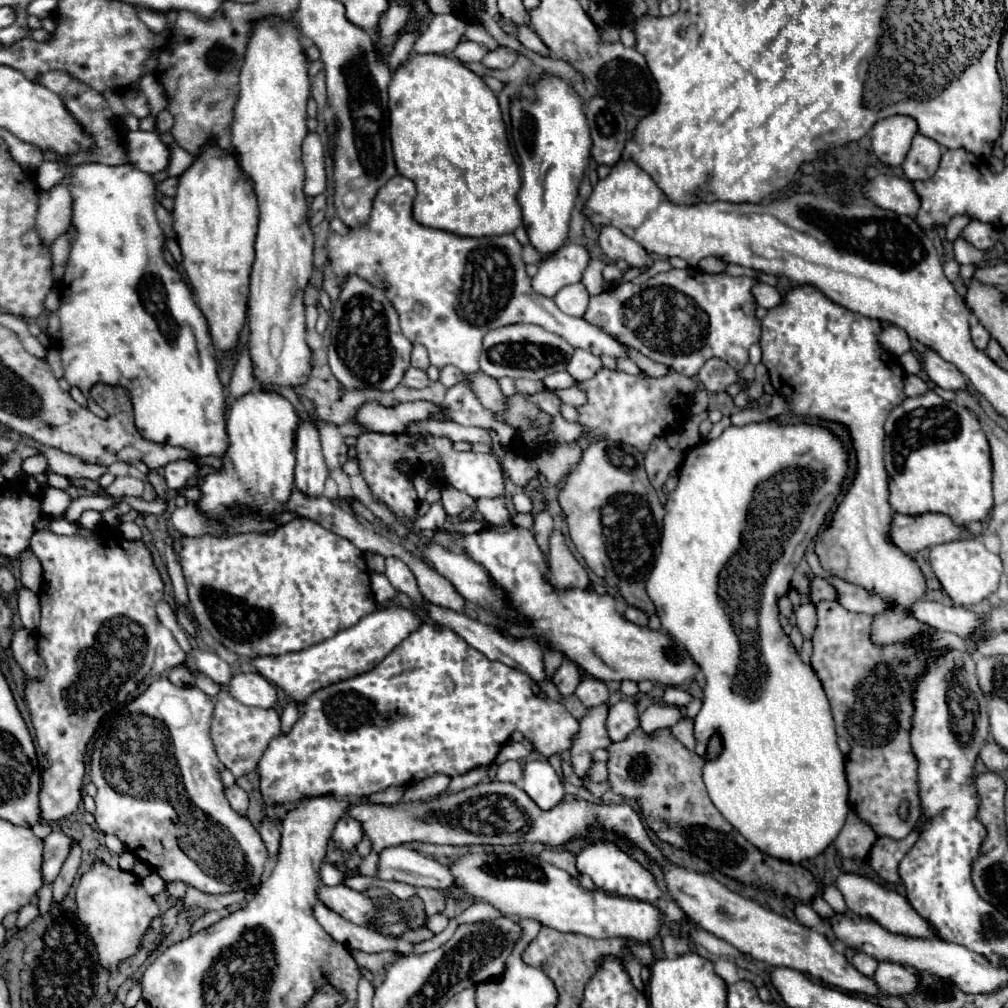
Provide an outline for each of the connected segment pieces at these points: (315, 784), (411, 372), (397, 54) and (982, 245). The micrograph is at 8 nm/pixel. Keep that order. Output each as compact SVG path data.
M422 623L400 645L396 645L372 671L362 673L362 675L352 677L352 679L346 679L346 681L340 681L340 683L334 683L334 685L328 685L328 687L316 691L302 705L300 719L296 721L292 731L288 735L274 737L268 751L262 755L262 759L258 763L260 793L262 793L264 801L270 807L272 805L292 805L292 803L296 803L296 801L300 801L302 797L308 797L308 795L336 795L336 797L348 797L348 799L364 799L372 793L384 791L388 787L398 787L398 785L410 787L410 785L414 785L414 783L418 783L426 777L438 775L438 773L442 773L446 777L456 777L456 775L464 775L464 773L468 773L470 769L476 769L476 767L488 767L496 759L502 745L510 739L510 735L514 731L528 731L528 739L532 743L536 743L536 749L544 757L568 751L570 745L572 745L572 735L576 733L576 727L578 727L578 721L568 713L568 709L562 703L540 699L538 695L534 695L532 679L526 673L516 671L514 667L508 667L504 663L488 661L480 651L466 645L464 639L460 639L456 633L452 633L444 627L436 627L434 623Z
M408 367L408 371L404 373L404 379L402 379L402 383L404 383L406 387L420 389L420 387L426 387L426 385L430 383L430 379L428 379L426 371L422 371L422 369L416 369L416 367Z
M406 31L400 35L391 55L387 58L387 63L391 71L397 69L402 63L408 59L408 55L412 51L412 47L419 38L419 31Z
M970 221L962 229L960 237L968 239L968 243L972 243L980 251L990 251L1000 243L1000 233L990 223L982 223L982 221Z

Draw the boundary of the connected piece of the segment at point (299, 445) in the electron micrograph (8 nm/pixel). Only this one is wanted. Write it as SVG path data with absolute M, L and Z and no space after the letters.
M300 419L296 431L296 489L312 497L322 495L326 477L318 427L310 419Z

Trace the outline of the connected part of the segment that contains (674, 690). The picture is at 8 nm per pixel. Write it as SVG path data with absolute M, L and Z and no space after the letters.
M668 687L666 693L664 693L664 701L668 705L674 705L674 707L686 707L692 699L692 695L684 689L680 689L680 687Z

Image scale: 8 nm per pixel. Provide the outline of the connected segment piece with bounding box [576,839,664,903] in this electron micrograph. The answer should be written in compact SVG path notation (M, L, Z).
M598 839L594 843L588 843L578 853L576 867L578 867L580 873L586 873L598 889L604 889L606 893L616 893L616 895L622 895L622 897L634 897L634 899L648 901L648 903L654 903L664 895L664 891L656 883L654 873L648 871L636 859L632 859L626 851L622 851L622 847L612 839Z

